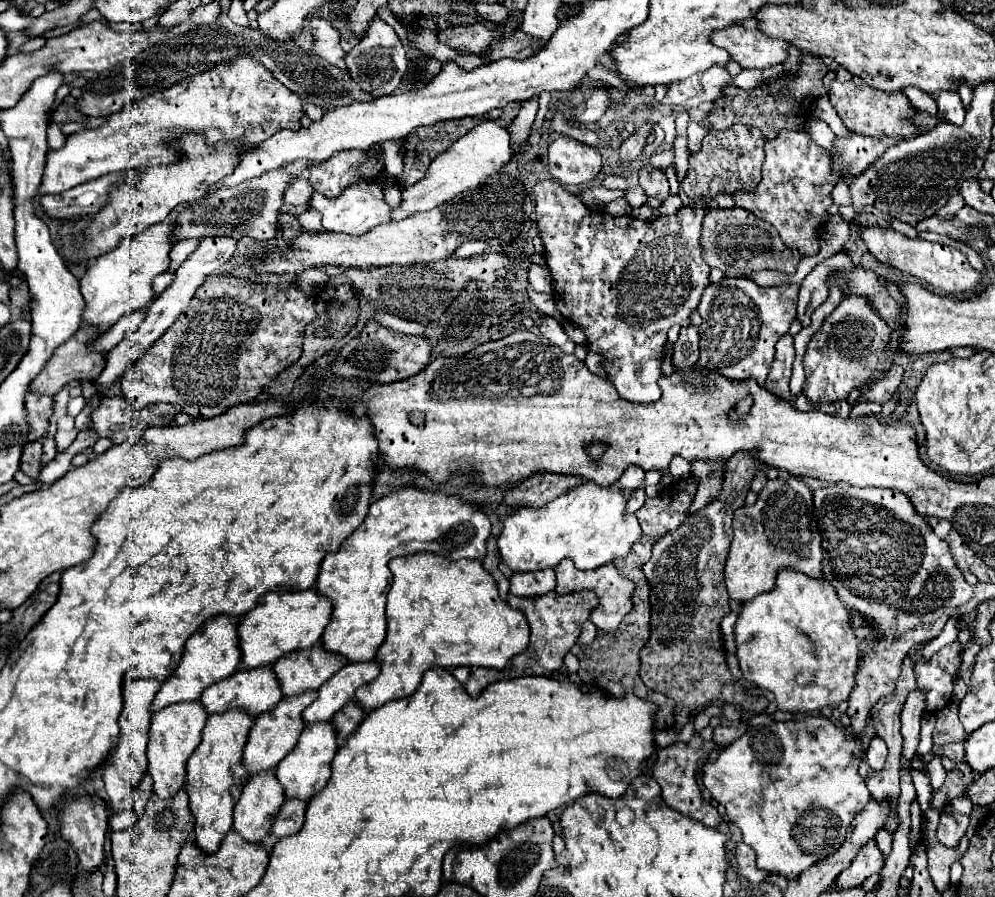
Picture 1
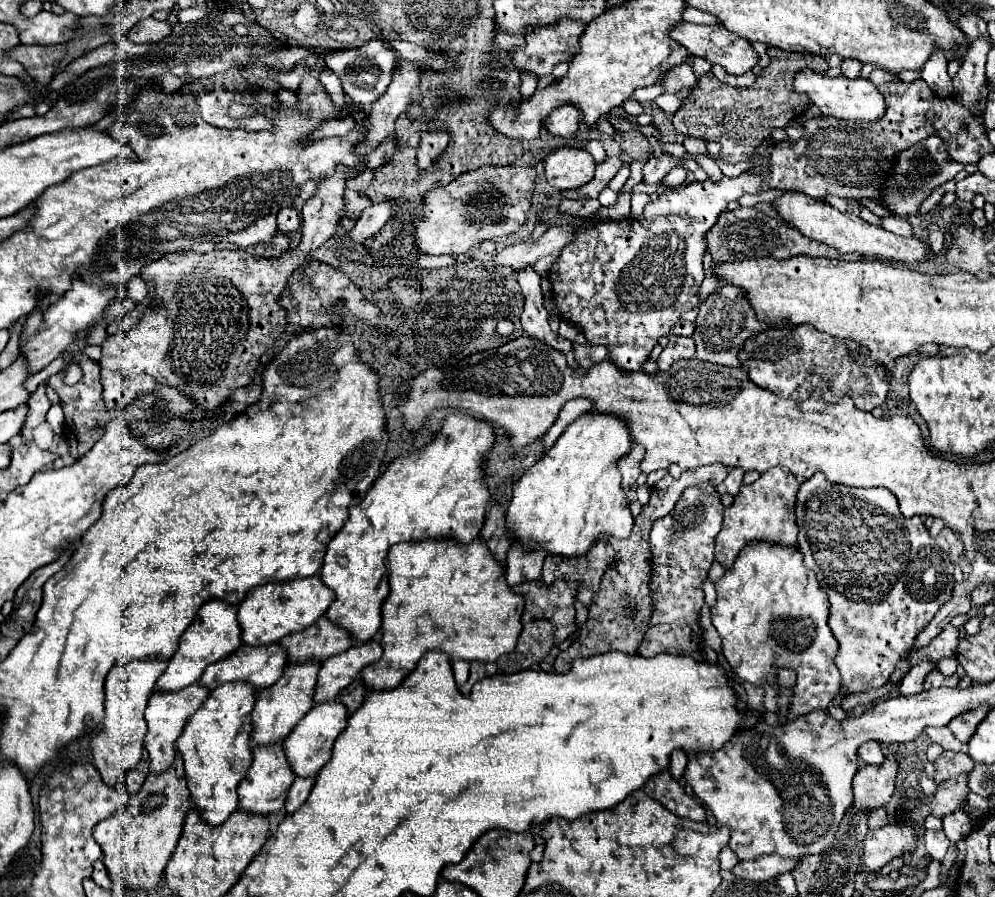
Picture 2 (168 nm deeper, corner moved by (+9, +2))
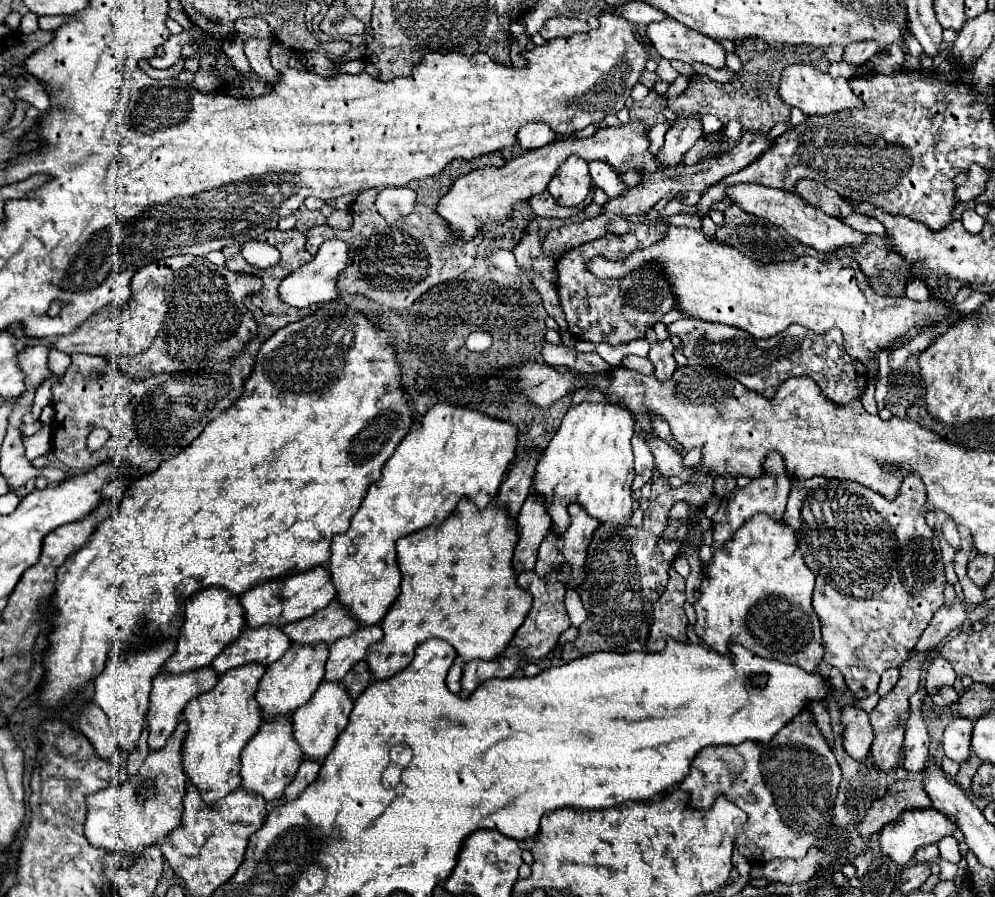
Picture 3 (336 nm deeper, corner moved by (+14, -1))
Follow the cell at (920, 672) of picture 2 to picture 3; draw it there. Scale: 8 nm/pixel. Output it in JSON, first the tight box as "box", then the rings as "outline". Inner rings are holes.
{"box":[913,599,967,653],"outline":[[[955,599],[953,607],[945,607],[945,605],[943,605],[943,607],[933,615],[929,627],[923,631],[923,635],[919,637],[919,641],[917,641],[917,645],[915,645],[913,651],[929,653],[933,647],[939,647],[941,641],[945,641],[951,631],[955,631],[957,627],[961,627],[961,625],[965,623],[965,619],[967,619],[965,607],[961,605],[959,599]]]}

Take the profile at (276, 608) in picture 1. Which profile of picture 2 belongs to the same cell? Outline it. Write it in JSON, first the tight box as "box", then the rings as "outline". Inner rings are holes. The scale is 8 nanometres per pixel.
{"box":[238,578,334,646],"outline":[[[296,578],[290,582],[262,584],[246,594],[246,600],[238,606],[238,622],[242,628],[242,642],[250,646],[262,646],[282,640],[292,632],[300,632],[314,624],[334,602],[334,592],[318,578]]]}

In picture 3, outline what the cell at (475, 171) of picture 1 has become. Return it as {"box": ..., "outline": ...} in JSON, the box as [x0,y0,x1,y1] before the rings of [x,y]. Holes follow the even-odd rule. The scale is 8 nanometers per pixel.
{"box":[279,239,349,309],"outline":[[[341,239],[325,241],[319,247],[319,251],[311,263],[307,263],[305,267],[299,267],[297,271],[293,271],[291,275],[287,275],[283,279],[283,283],[279,285],[281,299],[299,309],[311,307],[315,303],[333,301],[337,297],[337,275],[347,267],[347,261],[349,261],[349,243],[345,243]]]}

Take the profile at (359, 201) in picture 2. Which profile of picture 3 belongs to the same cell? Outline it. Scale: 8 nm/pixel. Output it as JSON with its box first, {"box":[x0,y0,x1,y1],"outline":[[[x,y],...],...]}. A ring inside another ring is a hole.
{"box":[327,209,353,229],"outline":[[[335,209],[331,213],[331,217],[327,219],[327,225],[333,227],[333,229],[349,229],[351,223],[353,223],[351,213],[349,211],[339,211],[339,209]]]}

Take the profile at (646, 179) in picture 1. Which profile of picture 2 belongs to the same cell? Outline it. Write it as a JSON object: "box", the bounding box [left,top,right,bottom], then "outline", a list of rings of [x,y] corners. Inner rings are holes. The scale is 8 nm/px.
{"box":[644,152,678,184],"outline":[[[664,152],[660,158],[652,156],[648,160],[648,164],[644,166],[644,184],[658,184],[662,182],[662,178],[674,168],[678,166],[678,160],[674,156],[670,156],[668,152]]]}

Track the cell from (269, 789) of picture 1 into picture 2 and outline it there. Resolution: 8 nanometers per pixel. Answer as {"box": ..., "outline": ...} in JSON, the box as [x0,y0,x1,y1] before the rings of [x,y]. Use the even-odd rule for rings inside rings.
{"box":[238,744,294,814],"outline":[[[268,744],[268,746],[254,746],[254,762],[246,774],[246,778],[238,786],[240,806],[254,812],[254,814],[270,814],[284,806],[286,792],[294,782],[294,772],[290,772],[290,764],[286,764],[286,754],[282,752],[282,744]]]}

